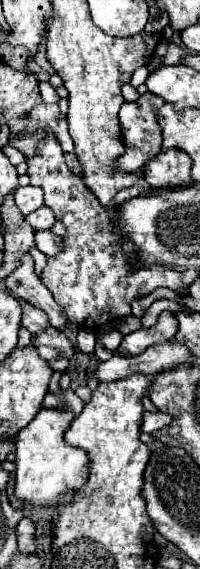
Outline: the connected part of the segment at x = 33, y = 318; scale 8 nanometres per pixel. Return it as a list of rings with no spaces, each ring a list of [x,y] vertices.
[[[21,302],[21,306],[23,306],[23,326],[27,326],[27,330],[31,334],[37,336],[37,334],[51,328],[51,324],[47,320],[47,314],[43,314],[43,310],[39,310],[39,308],[35,308],[27,302]]]

